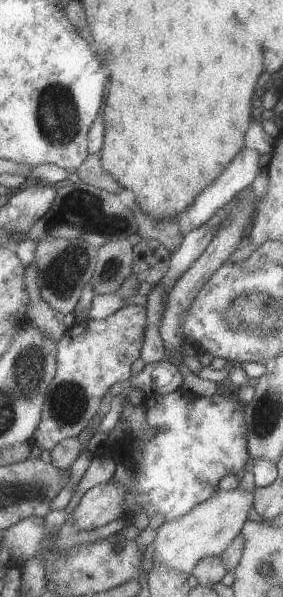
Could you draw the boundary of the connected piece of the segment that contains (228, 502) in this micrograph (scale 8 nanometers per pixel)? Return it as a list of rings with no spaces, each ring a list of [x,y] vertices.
[[[238,485],[232,490],[218,489],[208,500],[193,506],[181,517],[164,521],[153,541],[156,547],[154,560],[190,575],[193,566],[205,556],[221,555],[238,534],[246,521],[255,518],[253,500],[255,489],[247,490]]]

